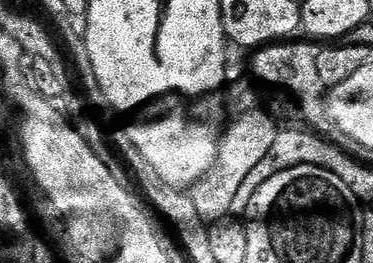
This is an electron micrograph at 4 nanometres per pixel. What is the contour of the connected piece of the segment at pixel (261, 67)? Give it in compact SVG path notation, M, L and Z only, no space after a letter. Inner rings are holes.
M273 42L263 45L253 55L257 55L253 60L251 57L251 75L261 85L263 85L262 83L269 84L272 88L281 88L282 91L289 92L300 103L300 112L309 120L307 123L313 129L324 130L324 127L329 127L330 121L328 119L326 89L322 82L322 77L318 75L318 54L320 53L320 48L312 42L304 42L308 44L292 43L296 42Z

